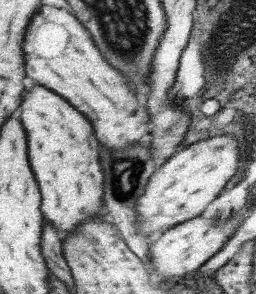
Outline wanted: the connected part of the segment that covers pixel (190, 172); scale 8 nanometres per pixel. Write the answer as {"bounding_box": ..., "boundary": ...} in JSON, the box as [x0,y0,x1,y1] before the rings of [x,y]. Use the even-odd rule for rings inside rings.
{"bounding_box":[138,133,240,234],"boundary":[[[225,133],[224,135],[214,136],[206,140],[197,141],[191,145],[181,148],[180,151],[150,176],[150,182],[146,186],[144,196],[138,200],[138,225],[140,233],[152,234],[156,230],[164,228],[163,232],[172,227],[196,218],[220,196],[220,192],[228,186],[228,182],[238,174],[240,170],[240,142],[234,134]]]}

